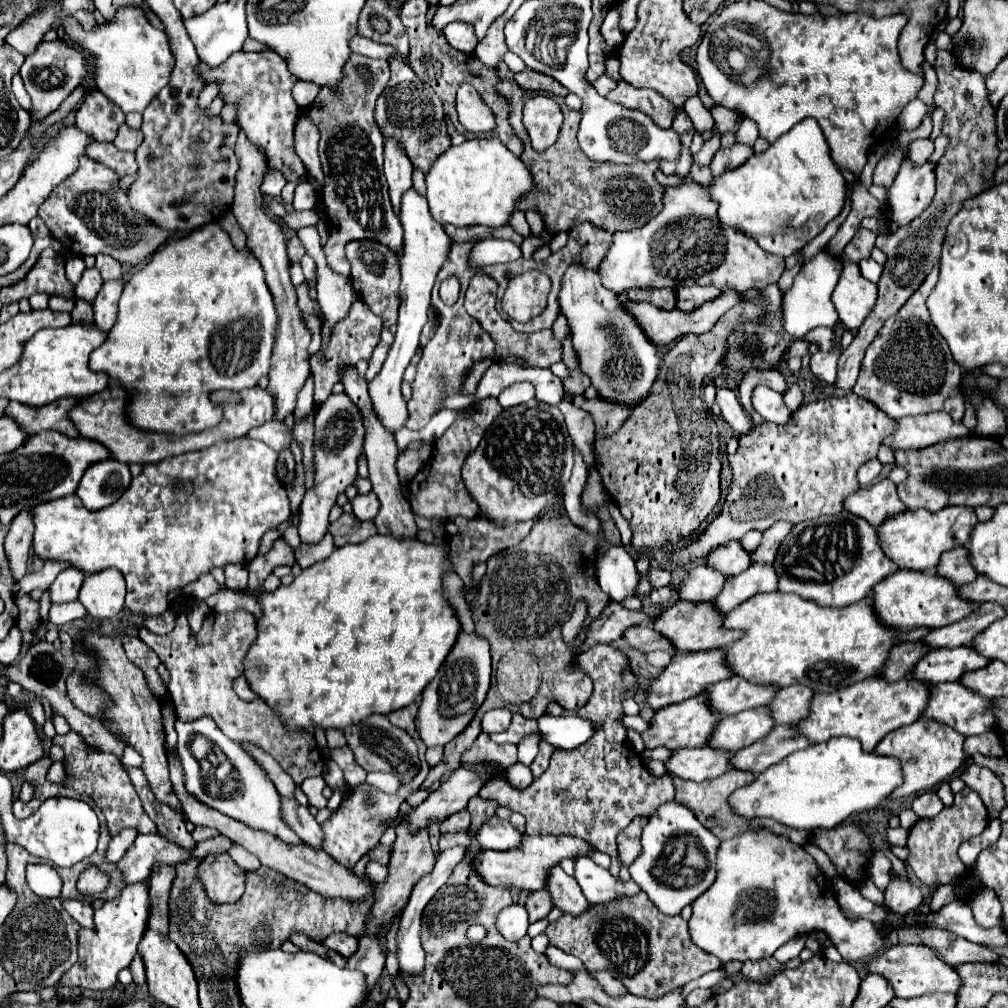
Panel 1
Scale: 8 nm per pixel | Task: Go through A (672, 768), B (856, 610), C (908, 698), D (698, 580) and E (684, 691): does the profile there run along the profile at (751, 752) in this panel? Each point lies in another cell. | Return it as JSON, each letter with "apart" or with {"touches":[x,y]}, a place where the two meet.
{"A":{"touches":[728,761]},"B":"apart","C":{"touches":[801,734]},"D":"apart","E":"apart"}

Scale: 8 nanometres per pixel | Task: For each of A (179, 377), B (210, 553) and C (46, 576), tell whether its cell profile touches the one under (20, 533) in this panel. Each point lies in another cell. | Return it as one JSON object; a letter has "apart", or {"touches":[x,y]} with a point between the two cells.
{"A":"apart","B":{"touches":[33,531]},"C":{"touches":[23,576]}}

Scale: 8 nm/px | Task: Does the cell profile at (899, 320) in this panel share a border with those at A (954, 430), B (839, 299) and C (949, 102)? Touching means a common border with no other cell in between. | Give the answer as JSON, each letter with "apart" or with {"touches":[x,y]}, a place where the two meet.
{"A":{"touches":[930,413]},"B":"apart","C":{"touches":[896,313]}}

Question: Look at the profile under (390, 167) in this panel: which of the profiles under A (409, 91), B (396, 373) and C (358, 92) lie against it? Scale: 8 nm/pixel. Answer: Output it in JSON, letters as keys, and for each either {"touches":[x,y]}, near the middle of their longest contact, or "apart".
{"A":{"touches":[403,147]},"B":{"touches":[401,198]},"C":{"touches":[386,179]}}

